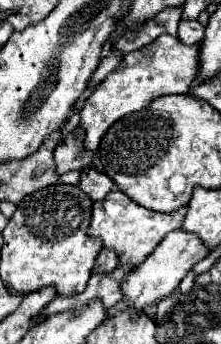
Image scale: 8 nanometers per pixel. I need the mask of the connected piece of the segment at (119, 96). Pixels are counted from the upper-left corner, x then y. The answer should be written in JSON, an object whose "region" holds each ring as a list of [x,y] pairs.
{"region":[[[161,34],[153,44],[127,54],[119,68],[105,76],[101,84],[93,90],[93,94],[85,100],[81,108],[79,128],[85,132],[83,146],[85,150],[97,152],[101,138],[105,132],[125,114],[147,108],[155,98],[167,94],[187,94],[191,90],[191,82],[197,74],[197,44],[185,46],[179,38],[169,34]]]}

